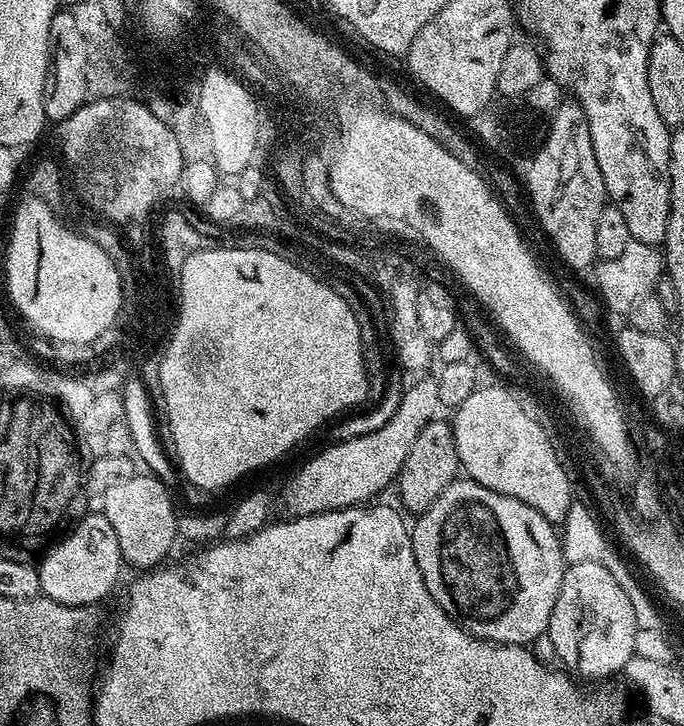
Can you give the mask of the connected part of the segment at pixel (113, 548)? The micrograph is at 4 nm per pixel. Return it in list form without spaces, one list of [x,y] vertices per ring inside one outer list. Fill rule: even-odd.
[[[102,514],[85,515],[85,520],[65,540],[57,539],[39,561],[40,591],[54,602],[73,606],[96,606],[112,592],[120,576],[122,561],[118,538]]]

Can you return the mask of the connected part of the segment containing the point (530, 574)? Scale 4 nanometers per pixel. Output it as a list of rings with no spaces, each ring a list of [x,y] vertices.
[[[457,478],[445,492],[439,496],[435,502],[429,506],[425,512],[419,513],[415,517],[416,525],[411,525],[412,549],[414,558],[418,562],[418,570],[422,570],[422,578],[426,582],[426,590],[442,606],[444,612],[455,613],[464,629],[471,636],[477,636],[480,640],[491,640],[494,644],[519,644],[521,646],[531,645],[531,640],[536,640],[539,636],[543,637],[548,631],[550,614],[554,614],[554,602],[558,602],[558,590],[562,590],[562,578],[566,563],[563,556],[563,546],[561,544],[561,533],[554,529],[553,521],[547,520],[534,506],[526,506],[518,498],[510,498],[506,494],[498,494],[474,480],[467,478]]]

